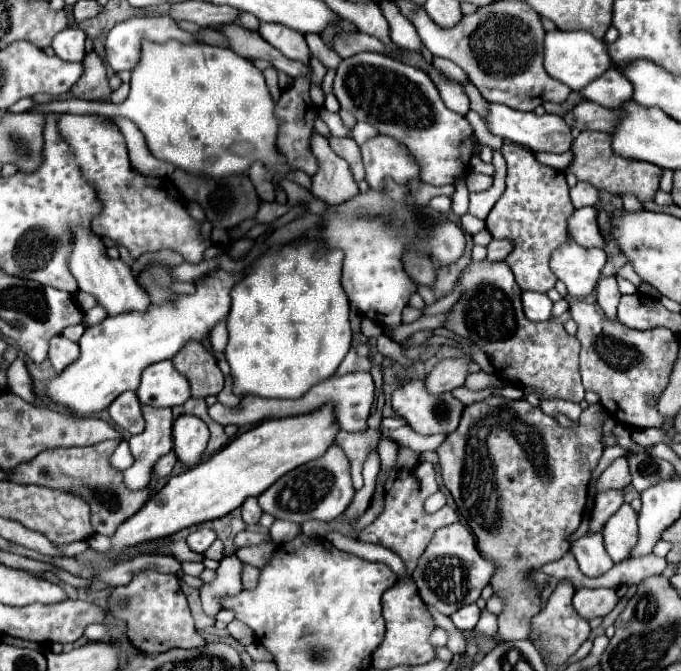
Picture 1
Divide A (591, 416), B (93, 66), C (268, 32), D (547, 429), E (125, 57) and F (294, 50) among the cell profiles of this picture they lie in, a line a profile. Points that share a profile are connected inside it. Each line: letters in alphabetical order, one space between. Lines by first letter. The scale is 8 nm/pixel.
A D
B
C F
E

